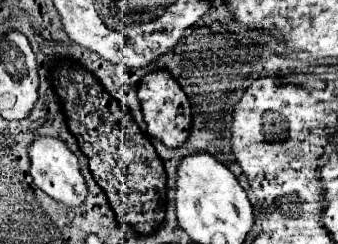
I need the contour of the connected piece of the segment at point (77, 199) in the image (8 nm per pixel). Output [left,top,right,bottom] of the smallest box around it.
[30,136,88,208]

